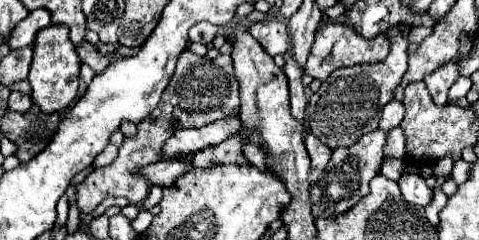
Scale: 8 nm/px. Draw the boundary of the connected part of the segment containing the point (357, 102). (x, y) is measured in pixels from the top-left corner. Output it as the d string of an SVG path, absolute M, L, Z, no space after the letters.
M396 25L388 29L388 37L392 41L390 57L376 65L354 65L336 69L312 95L306 107L306 121L310 133L314 133L324 145L328 145L330 149L348 147L356 143L362 133L378 129L382 107L394 99L394 89L400 85L402 75L408 67L408 31L410 29L406 25Z

